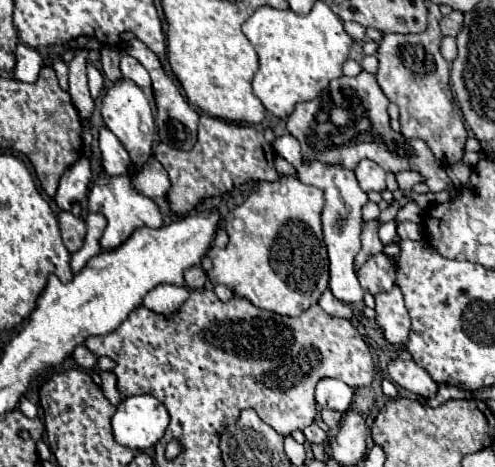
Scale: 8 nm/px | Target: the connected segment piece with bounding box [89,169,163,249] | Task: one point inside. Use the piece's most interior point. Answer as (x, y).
(114, 196)

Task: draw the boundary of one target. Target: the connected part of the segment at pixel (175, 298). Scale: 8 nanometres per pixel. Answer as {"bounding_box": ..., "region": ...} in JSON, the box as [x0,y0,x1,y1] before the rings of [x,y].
{"bounding_box":[143,285,189,319],"region":[[[157,285],[153,287],[147,295],[143,305],[163,317],[169,319],[171,313],[179,311],[179,307],[185,303],[189,297],[187,287],[177,287],[177,285]]]}

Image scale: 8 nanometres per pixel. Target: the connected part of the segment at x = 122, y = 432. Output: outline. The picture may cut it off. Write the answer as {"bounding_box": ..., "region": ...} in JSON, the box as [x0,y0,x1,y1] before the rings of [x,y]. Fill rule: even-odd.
{"bounding_box":[113,395,167,451],"region":[[[151,395],[123,399],[113,415],[115,441],[133,451],[153,447],[165,435],[167,425],[167,409]]]}

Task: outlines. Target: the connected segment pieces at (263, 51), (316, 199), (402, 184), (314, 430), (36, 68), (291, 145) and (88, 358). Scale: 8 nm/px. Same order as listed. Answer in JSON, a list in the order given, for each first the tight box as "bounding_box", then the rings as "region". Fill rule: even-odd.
[{"bounding_box":[243,1,353,119],"region":[[[317,1],[307,15],[297,15],[291,9],[283,11],[269,5],[259,7],[243,23],[243,33],[259,55],[253,93],[269,113],[281,119],[285,119],[299,101],[315,99],[323,89],[327,89],[333,77],[343,75],[341,67],[353,45],[353,39],[343,29],[343,21],[323,1]]]},{"bounding_box":[207,175,329,315],"region":[[[281,175],[277,181],[261,183],[243,205],[225,215],[229,243],[225,249],[209,249],[207,257],[213,261],[209,281],[229,287],[233,297],[247,299],[271,313],[301,315],[317,303],[329,283],[329,259],[321,233],[323,207],[321,189],[301,183],[297,177]]]},{"bounding_box":[395,171,423,193],"region":[[[403,171],[403,173],[397,173],[395,177],[397,177],[397,183],[399,183],[399,189],[403,189],[405,193],[409,193],[411,187],[423,179],[423,177],[421,177],[419,173],[415,173],[415,171]]]},{"bounding_box":[303,423,327,445],"region":[[[311,423],[309,427],[305,427],[303,433],[305,433],[305,437],[307,437],[309,443],[317,443],[319,445],[319,443],[323,443],[327,439],[327,433],[317,423]]]},{"bounding_box":[13,43,43,83],"region":[[[23,43],[17,45],[17,65],[13,69],[13,75],[15,79],[19,81],[25,81],[25,83],[33,83],[37,81],[37,75],[43,67],[43,57],[37,49],[33,47],[27,47]]]},{"bounding_box":[275,135,301,163],"region":[[[283,135],[275,141],[275,151],[285,157],[289,163],[293,163],[293,155],[301,155],[301,147],[299,147],[299,141],[293,137],[293,135]]]},{"bounding_box":[71,345,97,371],"region":[[[79,345],[73,349],[71,357],[75,359],[75,363],[81,367],[81,369],[87,369],[87,371],[93,371],[93,367],[97,367],[97,357],[85,347],[85,345]]]}]

